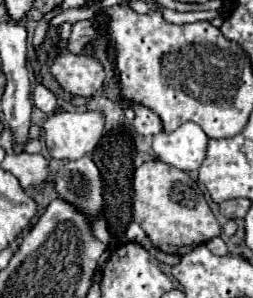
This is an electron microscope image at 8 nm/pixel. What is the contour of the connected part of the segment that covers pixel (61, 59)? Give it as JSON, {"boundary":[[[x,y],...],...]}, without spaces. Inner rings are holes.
{"boundary":[[[62,24],[58,32],[62,36],[62,54],[54,58],[54,64],[50,68],[52,76],[60,82],[60,86],[66,92],[74,96],[82,96],[82,98],[94,96],[94,92],[104,82],[104,68],[94,56],[76,56],[66,52],[70,24]]]}

